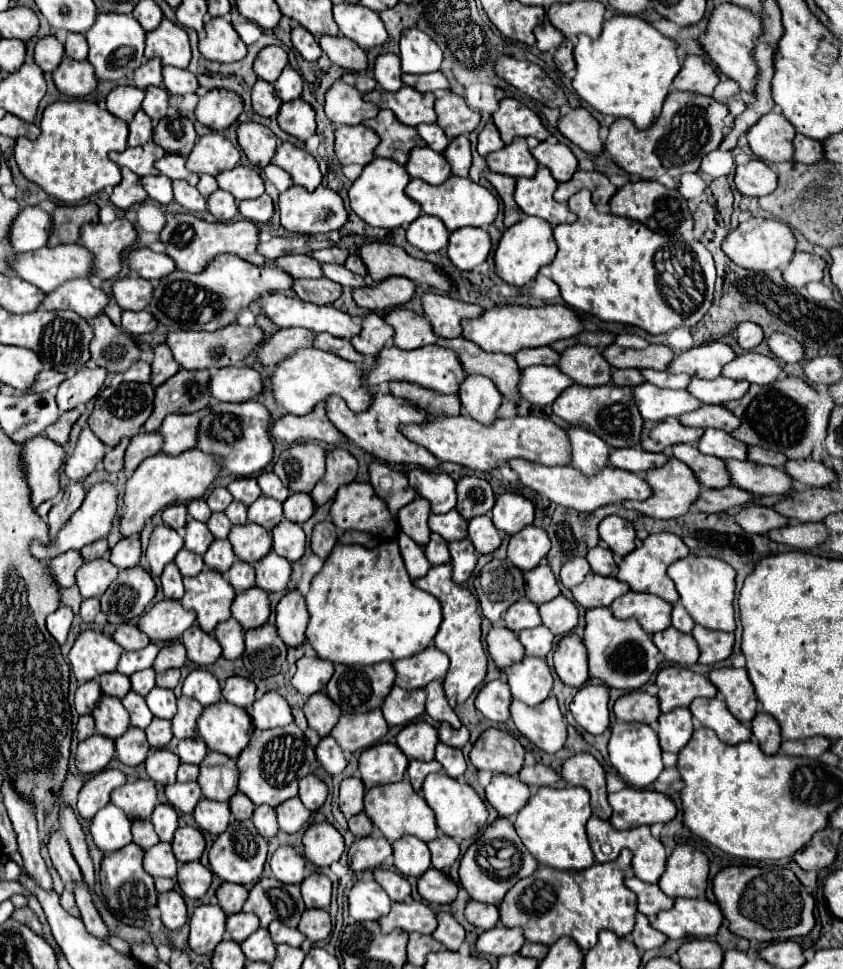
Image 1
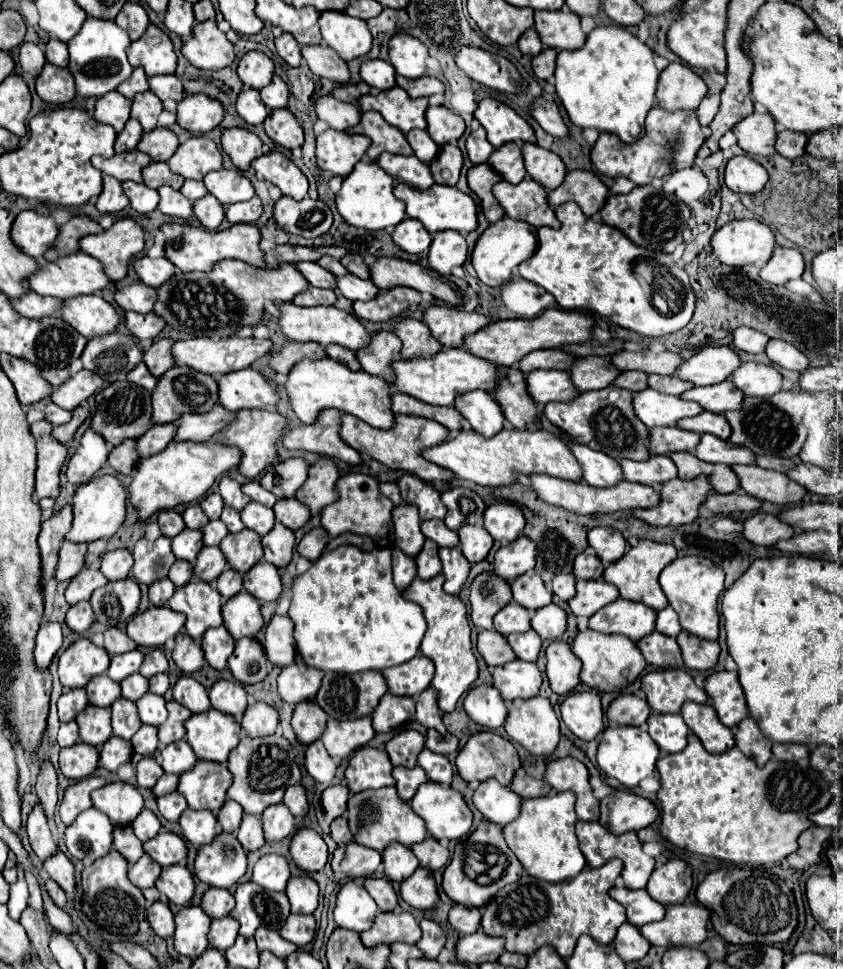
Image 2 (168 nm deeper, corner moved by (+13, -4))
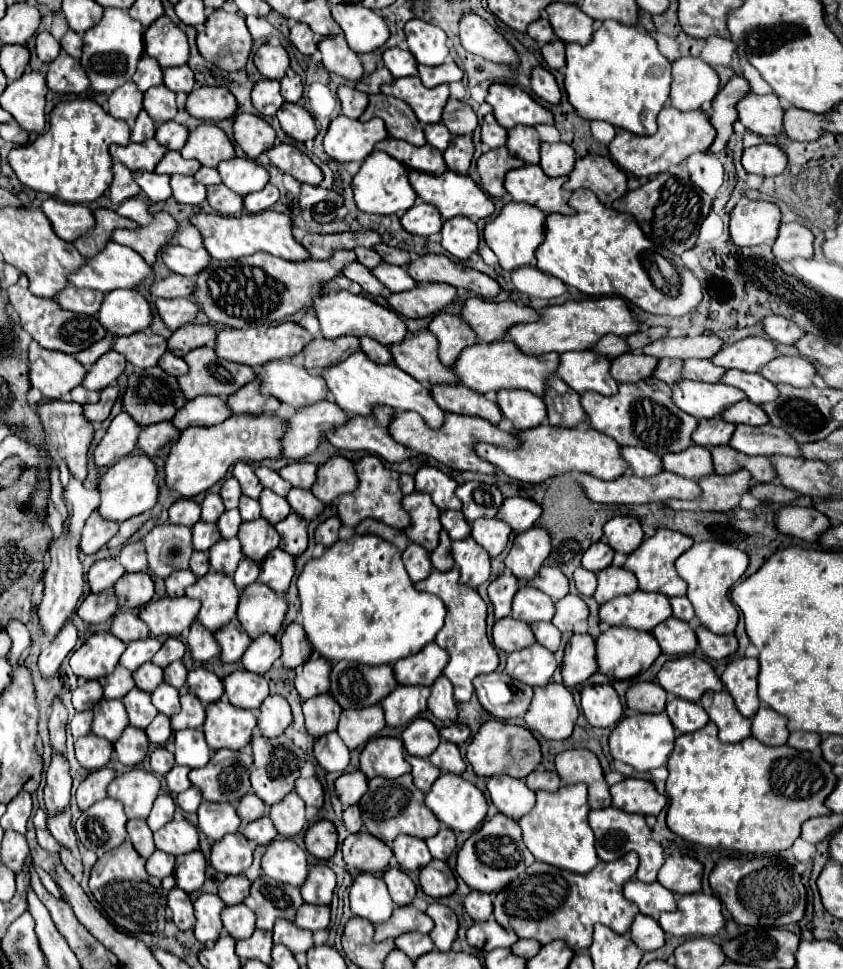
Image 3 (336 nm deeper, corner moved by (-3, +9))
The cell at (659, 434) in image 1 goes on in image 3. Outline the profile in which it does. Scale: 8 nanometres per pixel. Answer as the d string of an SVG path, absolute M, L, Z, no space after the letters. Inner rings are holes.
M716 417L716 419L702 419L698 429L694 431L692 439L696 445L702 447L716 447L716 445L728 445L732 439L732 431L736 425Z

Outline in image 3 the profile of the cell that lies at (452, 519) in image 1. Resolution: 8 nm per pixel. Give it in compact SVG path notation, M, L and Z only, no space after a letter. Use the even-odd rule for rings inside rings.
M444 511L444 513L440 513L440 521L442 521L442 527L448 531L452 541L470 537L470 525L464 519L462 511Z

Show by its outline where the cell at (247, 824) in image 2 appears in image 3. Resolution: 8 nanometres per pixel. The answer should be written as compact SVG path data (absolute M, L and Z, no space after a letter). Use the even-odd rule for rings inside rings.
M268 815L248 823L246 829L244 829L244 837L254 841L256 845L270 845L276 839L276 835L278 833L276 833L276 829L274 829L274 825L272 825Z

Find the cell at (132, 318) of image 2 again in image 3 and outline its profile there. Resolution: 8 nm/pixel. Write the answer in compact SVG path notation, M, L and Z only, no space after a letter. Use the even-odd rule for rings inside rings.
M158 299L156 307L170 331L180 329L182 325L188 325L200 311L200 307L196 307L196 303L192 303L192 299L172 299L172 301Z

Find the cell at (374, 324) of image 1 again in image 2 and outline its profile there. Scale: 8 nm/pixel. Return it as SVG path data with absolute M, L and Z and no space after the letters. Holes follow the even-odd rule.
M374 332L370 336L370 344L356 350L358 362L364 372L380 376L384 380L392 380L390 364L400 356L402 342L392 332Z

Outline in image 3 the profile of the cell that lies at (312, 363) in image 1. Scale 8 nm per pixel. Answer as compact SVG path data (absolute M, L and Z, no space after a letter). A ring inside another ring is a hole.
M362 351L350 355L346 361L324 369L322 377L326 379L326 385L332 393L334 403L338 403L344 411L348 411L350 417L354 415L370 415L376 405L390 405L398 411L416 411L422 415L422 419L432 427L440 429L444 425L444 411L436 405L432 399L430 387L418 383L412 379L406 371L402 371L396 365L378 365L372 359L368 359Z

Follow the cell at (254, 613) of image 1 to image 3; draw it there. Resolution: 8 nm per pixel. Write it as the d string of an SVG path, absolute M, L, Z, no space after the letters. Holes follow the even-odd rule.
M256 581L242 591L236 609L236 619L250 635L250 639L256 639L262 633L276 635L282 627L286 609L288 605L282 597L278 597L264 583Z

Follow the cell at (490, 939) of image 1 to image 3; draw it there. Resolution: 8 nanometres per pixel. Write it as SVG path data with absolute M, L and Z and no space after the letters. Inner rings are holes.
M494 919L474 923L466 931L466 937L468 937L468 945L482 953L488 953L496 947L512 947L518 941L518 935L514 931L500 927Z

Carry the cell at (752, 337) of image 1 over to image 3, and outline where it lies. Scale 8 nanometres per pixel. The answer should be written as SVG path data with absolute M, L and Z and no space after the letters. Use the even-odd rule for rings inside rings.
M770 315L764 319L764 331L766 335L782 345L794 345L806 331L800 329L794 321L780 317L780 315Z

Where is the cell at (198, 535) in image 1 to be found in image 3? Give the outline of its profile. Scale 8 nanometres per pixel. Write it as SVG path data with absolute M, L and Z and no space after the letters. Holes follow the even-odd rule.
M198 521L192 527L192 543L194 543L196 551L208 551L218 539L220 539L220 531L218 531L216 523Z

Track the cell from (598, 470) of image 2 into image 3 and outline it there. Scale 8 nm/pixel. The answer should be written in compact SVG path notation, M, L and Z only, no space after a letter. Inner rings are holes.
M622 447L622 457L638 477L654 477L664 471L662 459L644 447Z

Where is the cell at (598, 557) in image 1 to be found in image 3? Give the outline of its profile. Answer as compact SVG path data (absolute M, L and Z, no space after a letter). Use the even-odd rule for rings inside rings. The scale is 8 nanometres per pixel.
M598 541L598 543L592 543L588 547L588 551L584 553L582 567L592 571L592 573L598 573L598 571L606 569L612 563L612 557L614 557L612 547L608 543L604 543L604 541Z

